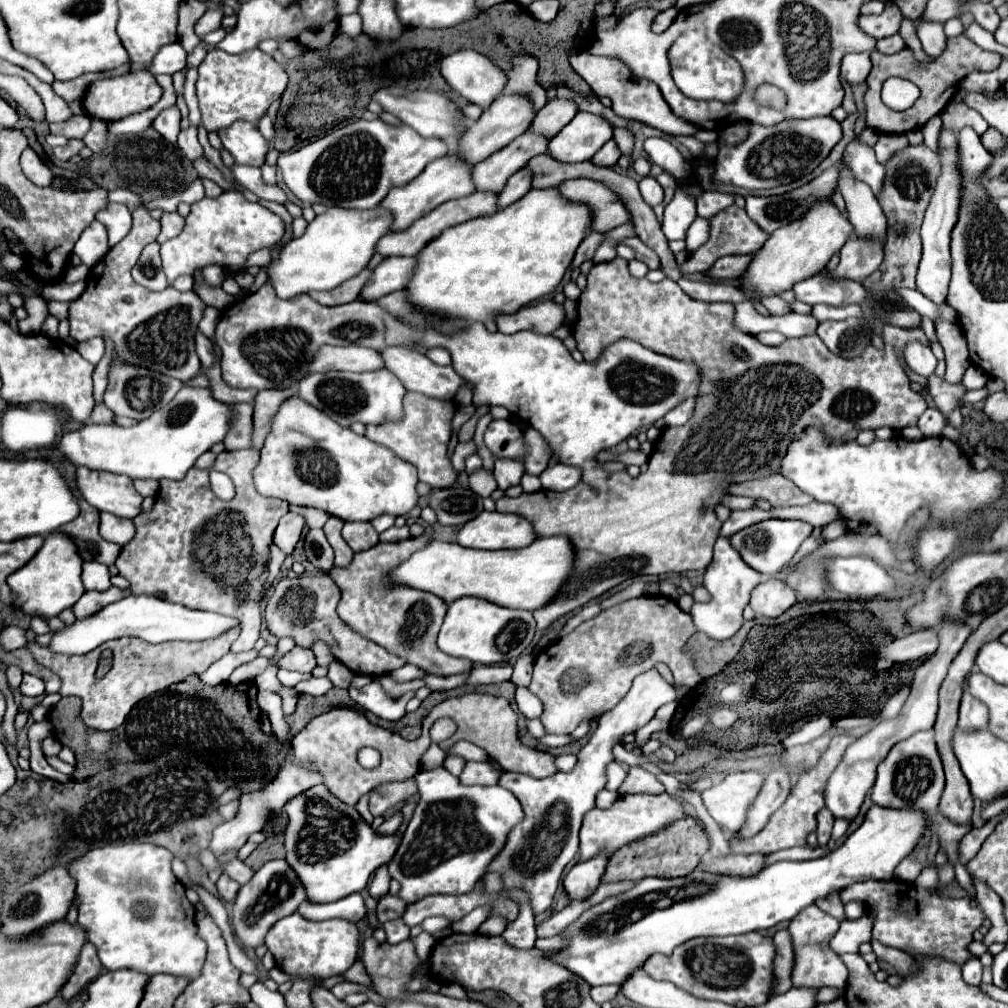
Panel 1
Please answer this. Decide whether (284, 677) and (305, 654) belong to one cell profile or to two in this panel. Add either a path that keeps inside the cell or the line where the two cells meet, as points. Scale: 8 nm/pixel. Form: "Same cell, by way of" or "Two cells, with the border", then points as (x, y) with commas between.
Two cells, with the border (280, 668), (311, 674)

